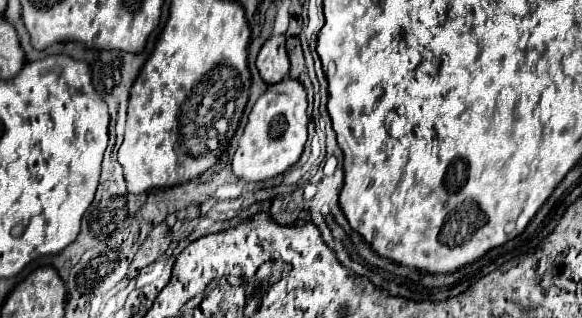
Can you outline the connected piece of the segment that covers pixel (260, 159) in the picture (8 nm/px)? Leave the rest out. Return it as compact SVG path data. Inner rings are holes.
M286 77L270 85L250 111L244 135L232 159L234 173L246 181L264 181L292 167L300 159L306 143L306 107L306 89L298 81Z

